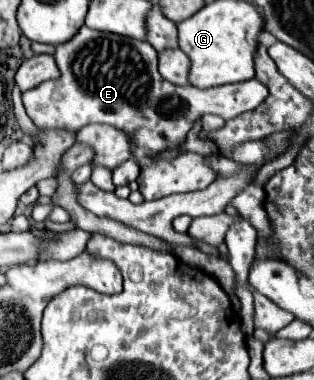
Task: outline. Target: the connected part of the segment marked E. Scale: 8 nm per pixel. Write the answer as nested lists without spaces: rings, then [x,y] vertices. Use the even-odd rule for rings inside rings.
[[[82,26],[80,32],[72,36],[72,40],[60,44],[54,58],[60,68],[60,78],[44,82],[22,94],[22,102],[30,120],[38,128],[66,128],[70,132],[78,132],[86,124],[110,124],[130,134],[132,156],[136,162],[184,140],[196,118],[204,114],[216,114],[224,120],[232,120],[242,112],[258,108],[268,96],[268,88],[256,78],[206,90],[194,86],[176,86],[160,76],[156,50],[146,40],[132,40],[126,36],[116,36],[112,32],[92,30],[88,26]]]

